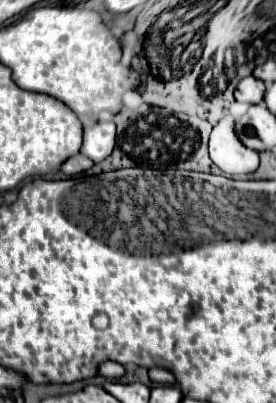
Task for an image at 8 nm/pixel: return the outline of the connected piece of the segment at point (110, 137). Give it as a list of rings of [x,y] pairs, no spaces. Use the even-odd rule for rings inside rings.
[[[97,122],[95,126],[83,128],[83,146],[81,154],[91,158],[93,162],[101,162],[115,148],[115,124],[113,122]]]

